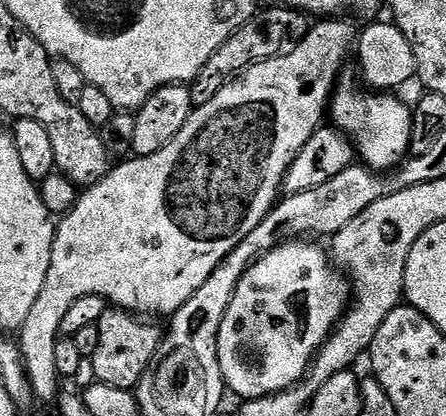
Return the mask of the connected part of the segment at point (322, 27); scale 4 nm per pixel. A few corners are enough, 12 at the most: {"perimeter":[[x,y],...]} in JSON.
{"perimeter":[[345,17],[234,75],[56,224],[38,400],[79,297],[171,317],[322,126]]}

